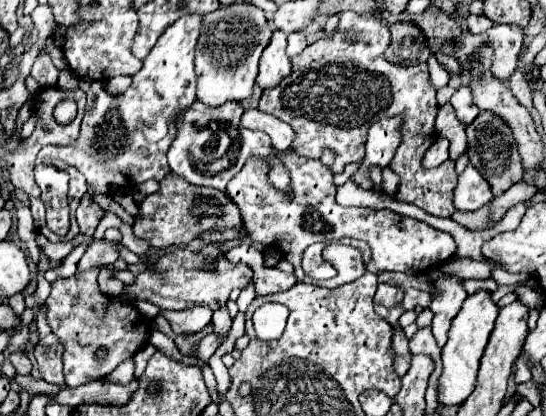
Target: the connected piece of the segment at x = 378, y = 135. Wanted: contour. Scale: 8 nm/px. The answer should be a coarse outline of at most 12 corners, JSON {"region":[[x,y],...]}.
{"region":[[398,117],[370,127],[366,159],[354,173],[362,189],[370,189],[370,165],[386,167],[400,145]]}

